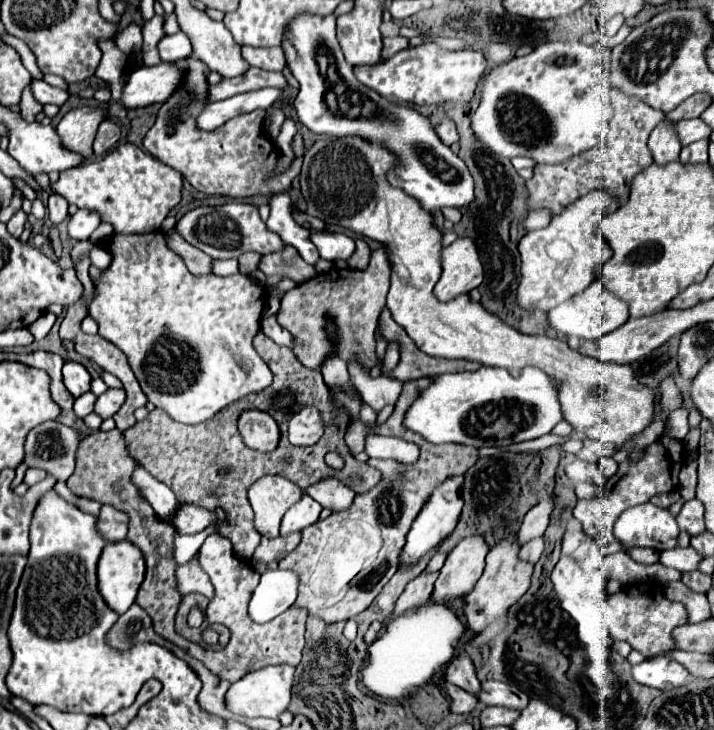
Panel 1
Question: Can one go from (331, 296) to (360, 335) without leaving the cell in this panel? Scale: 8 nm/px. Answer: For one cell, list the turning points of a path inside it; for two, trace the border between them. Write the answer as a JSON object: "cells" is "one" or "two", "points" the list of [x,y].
{"cells":"one","points":[[344,313]]}

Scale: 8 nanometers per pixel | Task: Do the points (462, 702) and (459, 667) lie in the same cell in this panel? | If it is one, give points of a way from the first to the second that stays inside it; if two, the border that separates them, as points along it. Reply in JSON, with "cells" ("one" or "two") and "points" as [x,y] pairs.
{"cells":"two","points":[[443,682],[449,682],[453,685],[458,685],[460,688],[466,689],[467,691],[473,693],[474,696],[476,696]]}

